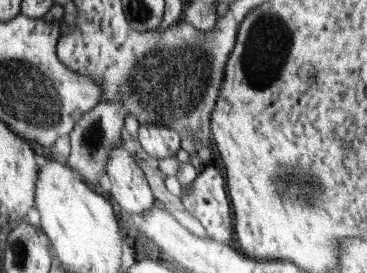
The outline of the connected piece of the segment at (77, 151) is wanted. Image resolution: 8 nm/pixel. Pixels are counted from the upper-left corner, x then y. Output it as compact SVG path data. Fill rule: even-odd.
M100 102L94 108L84 112L82 118L74 124L74 130L69 135L71 150L67 165L80 173L90 187L99 190L100 175L106 174L106 163L110 157L110 151L121 141L120 131L124 127L124 117L127 114L126 107L122 103Z

